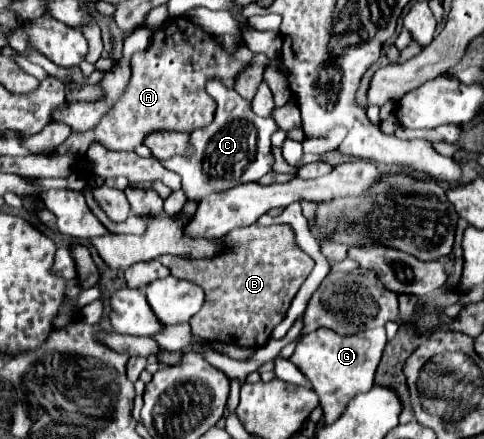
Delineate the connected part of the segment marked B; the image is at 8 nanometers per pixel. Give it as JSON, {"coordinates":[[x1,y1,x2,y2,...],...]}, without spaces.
{"coordinates":[[285,224,235,228,235,232,229,232,223,240,231,238,239,240,239,252,235,252,235,256,219,256,219,260,205,260,203,264,195,264,195,260,175,260,175,256,161,256,159,260,171,270,171,276,189,280,205,292,203,308,189,320,193,336,255,350,271,338,273,328,285,318,291,300,315,262,301,252,293,230]]}

